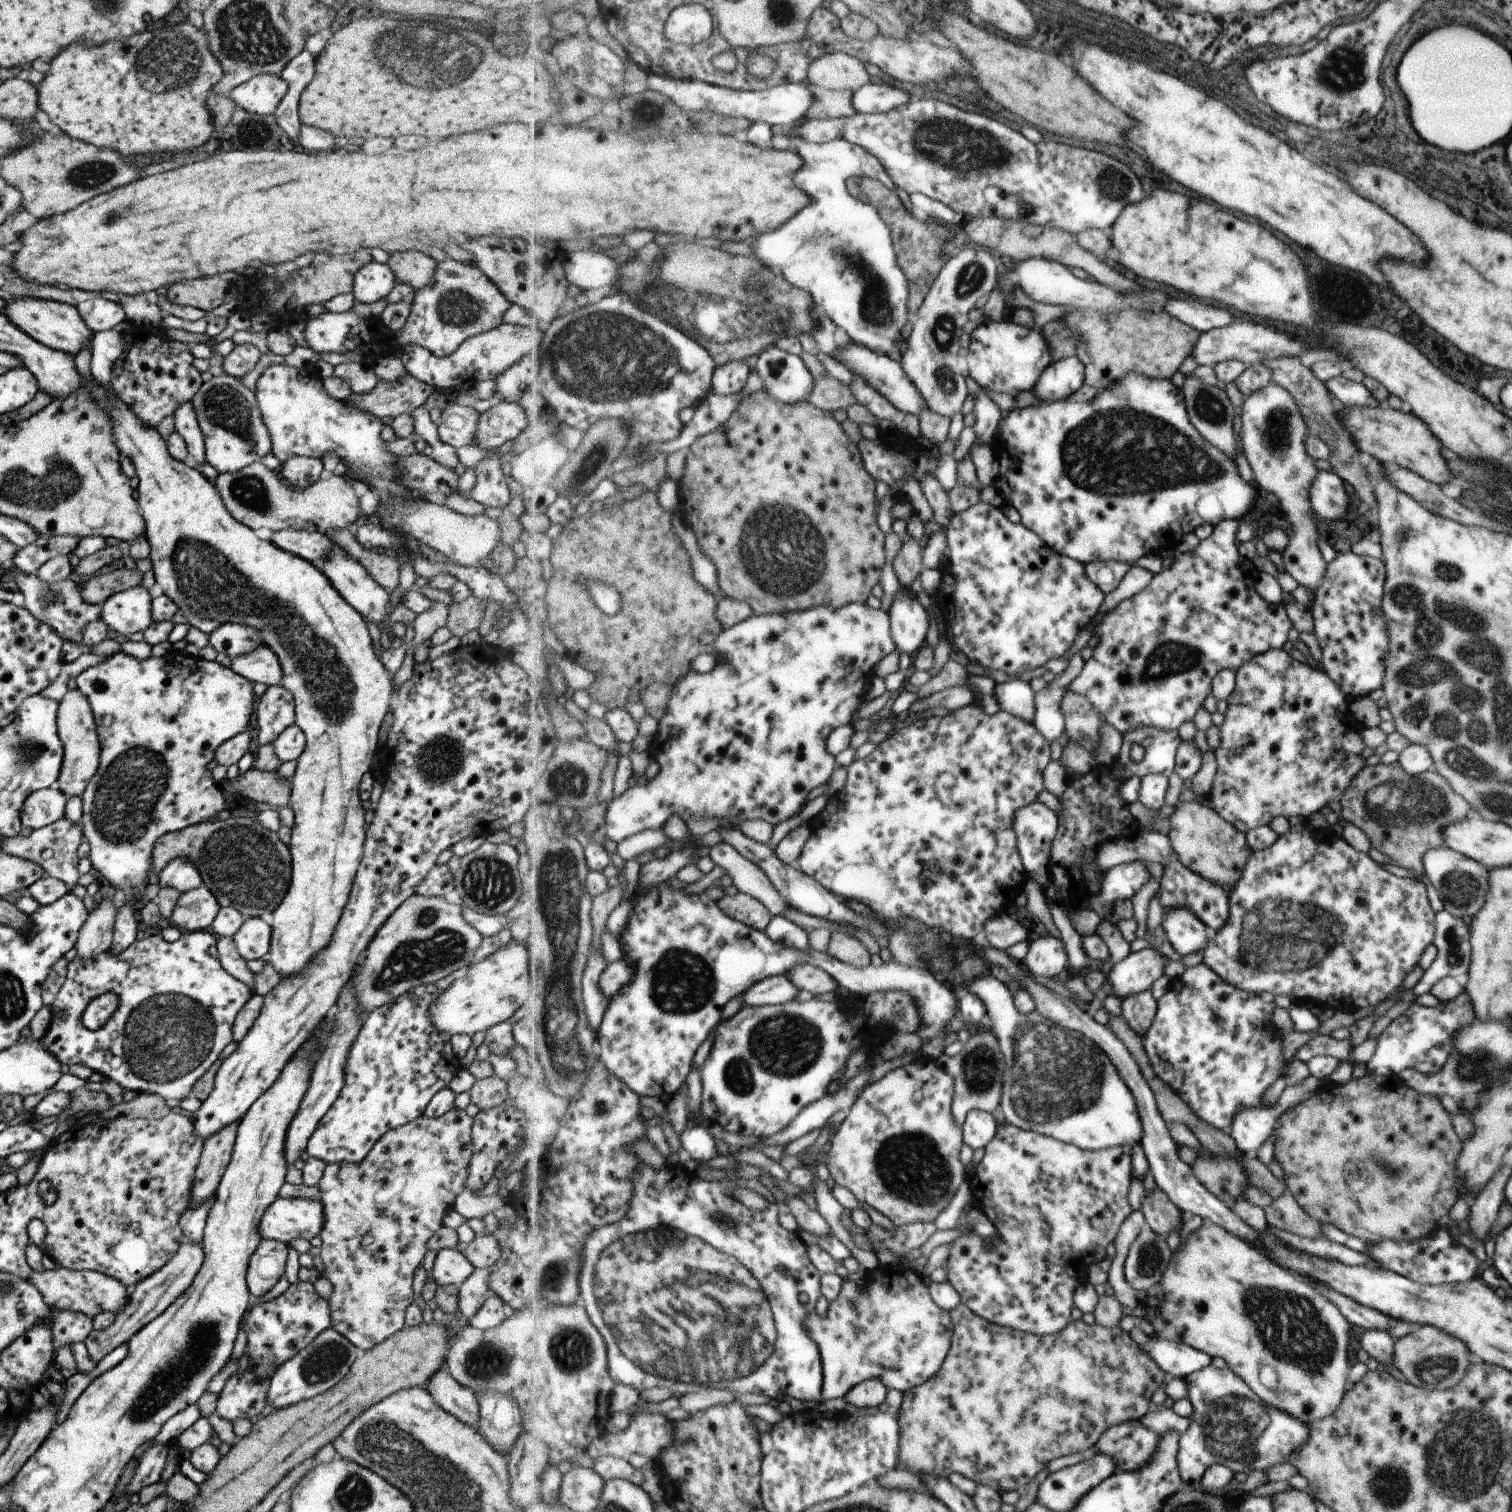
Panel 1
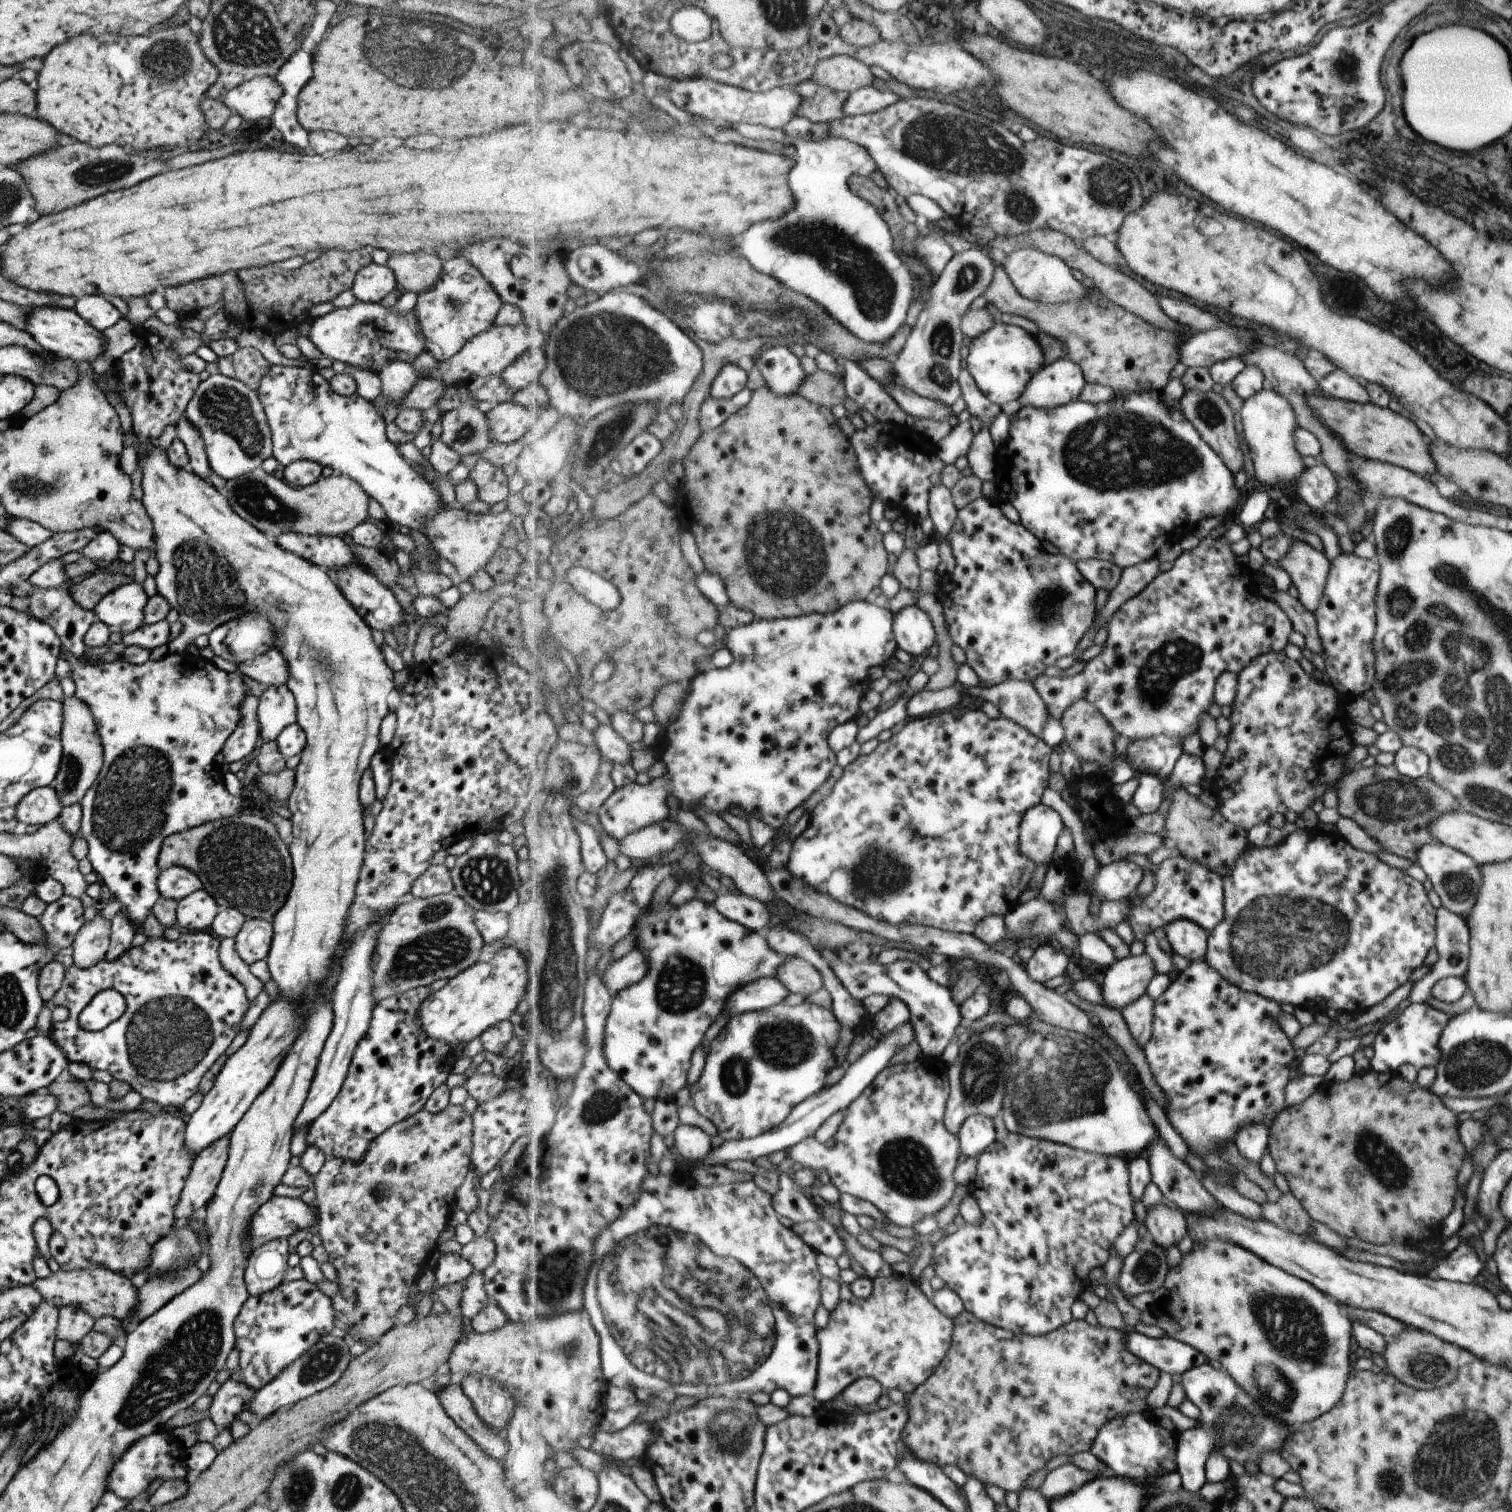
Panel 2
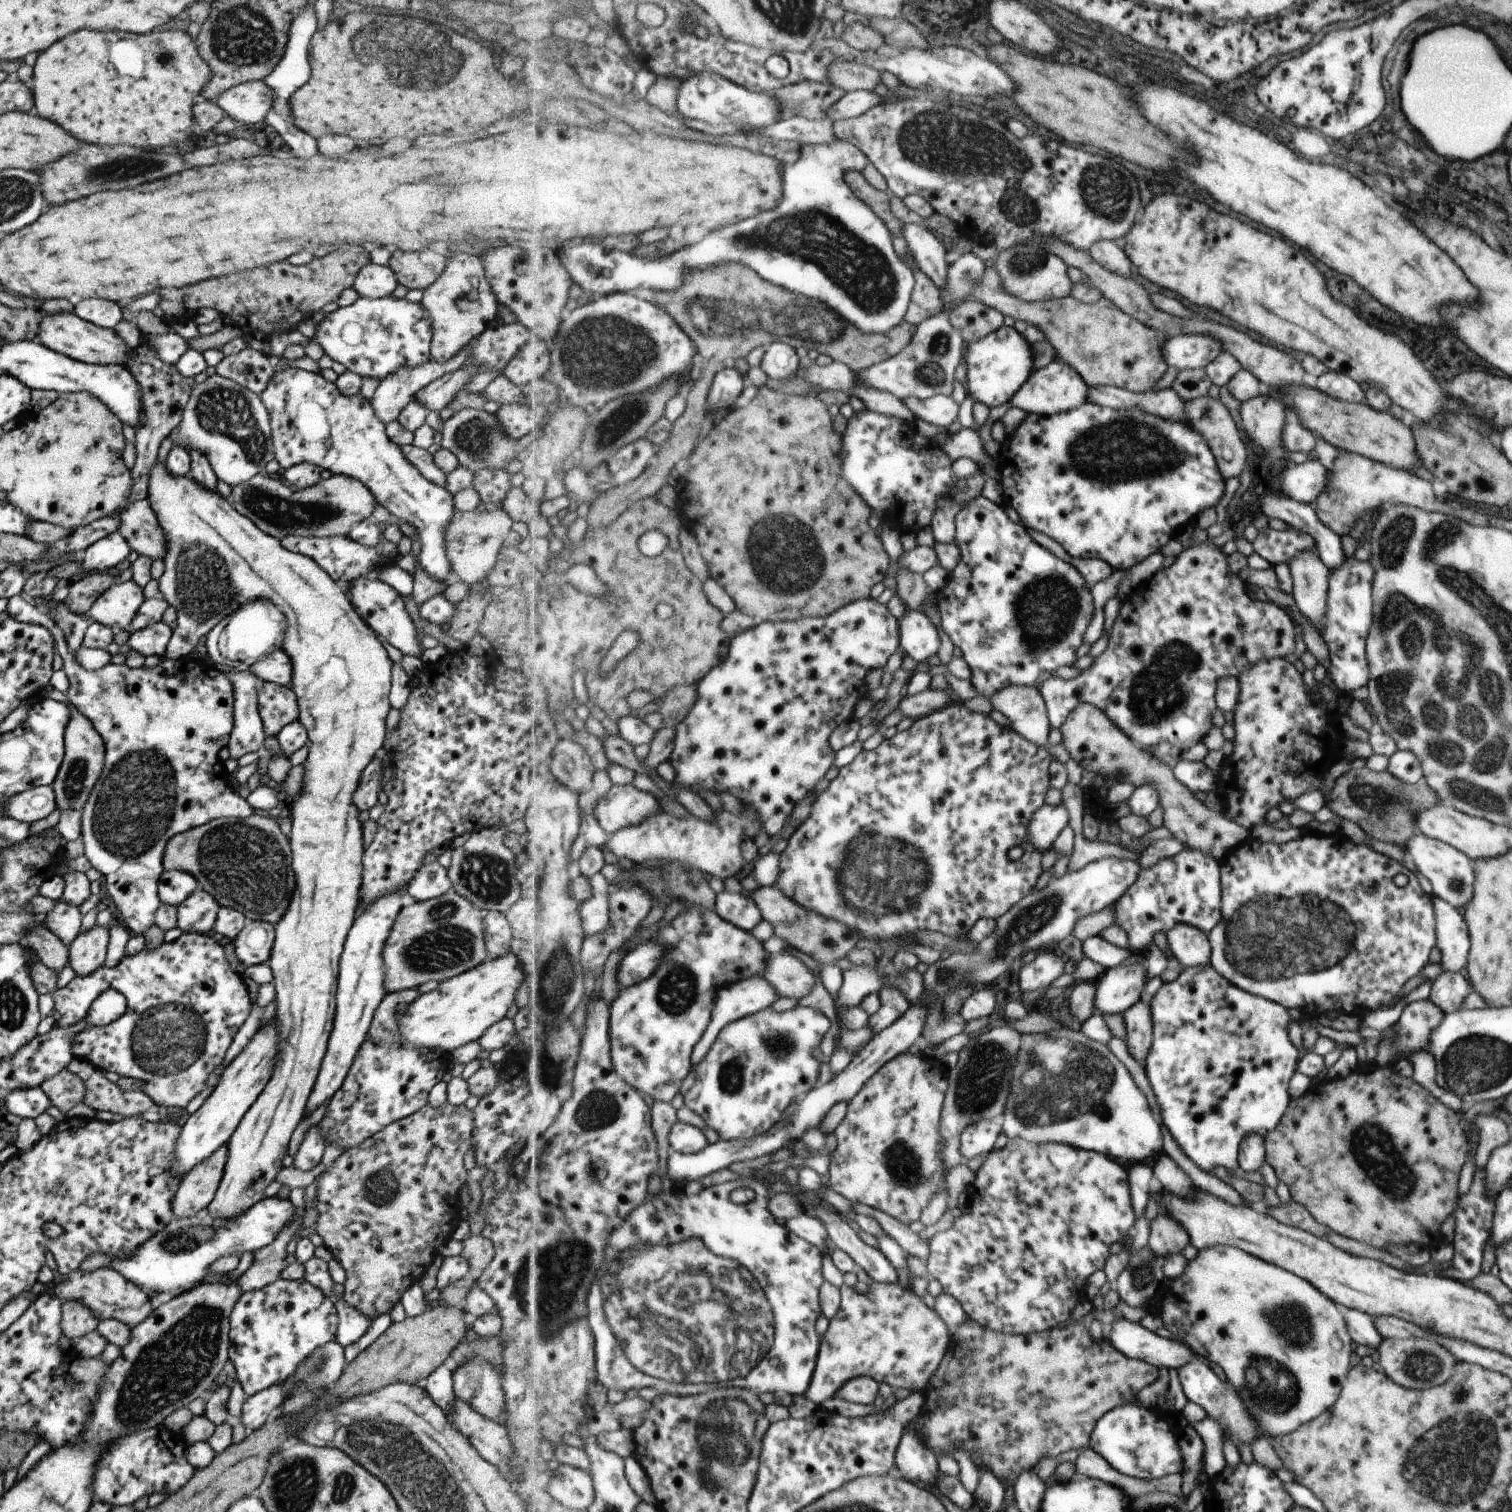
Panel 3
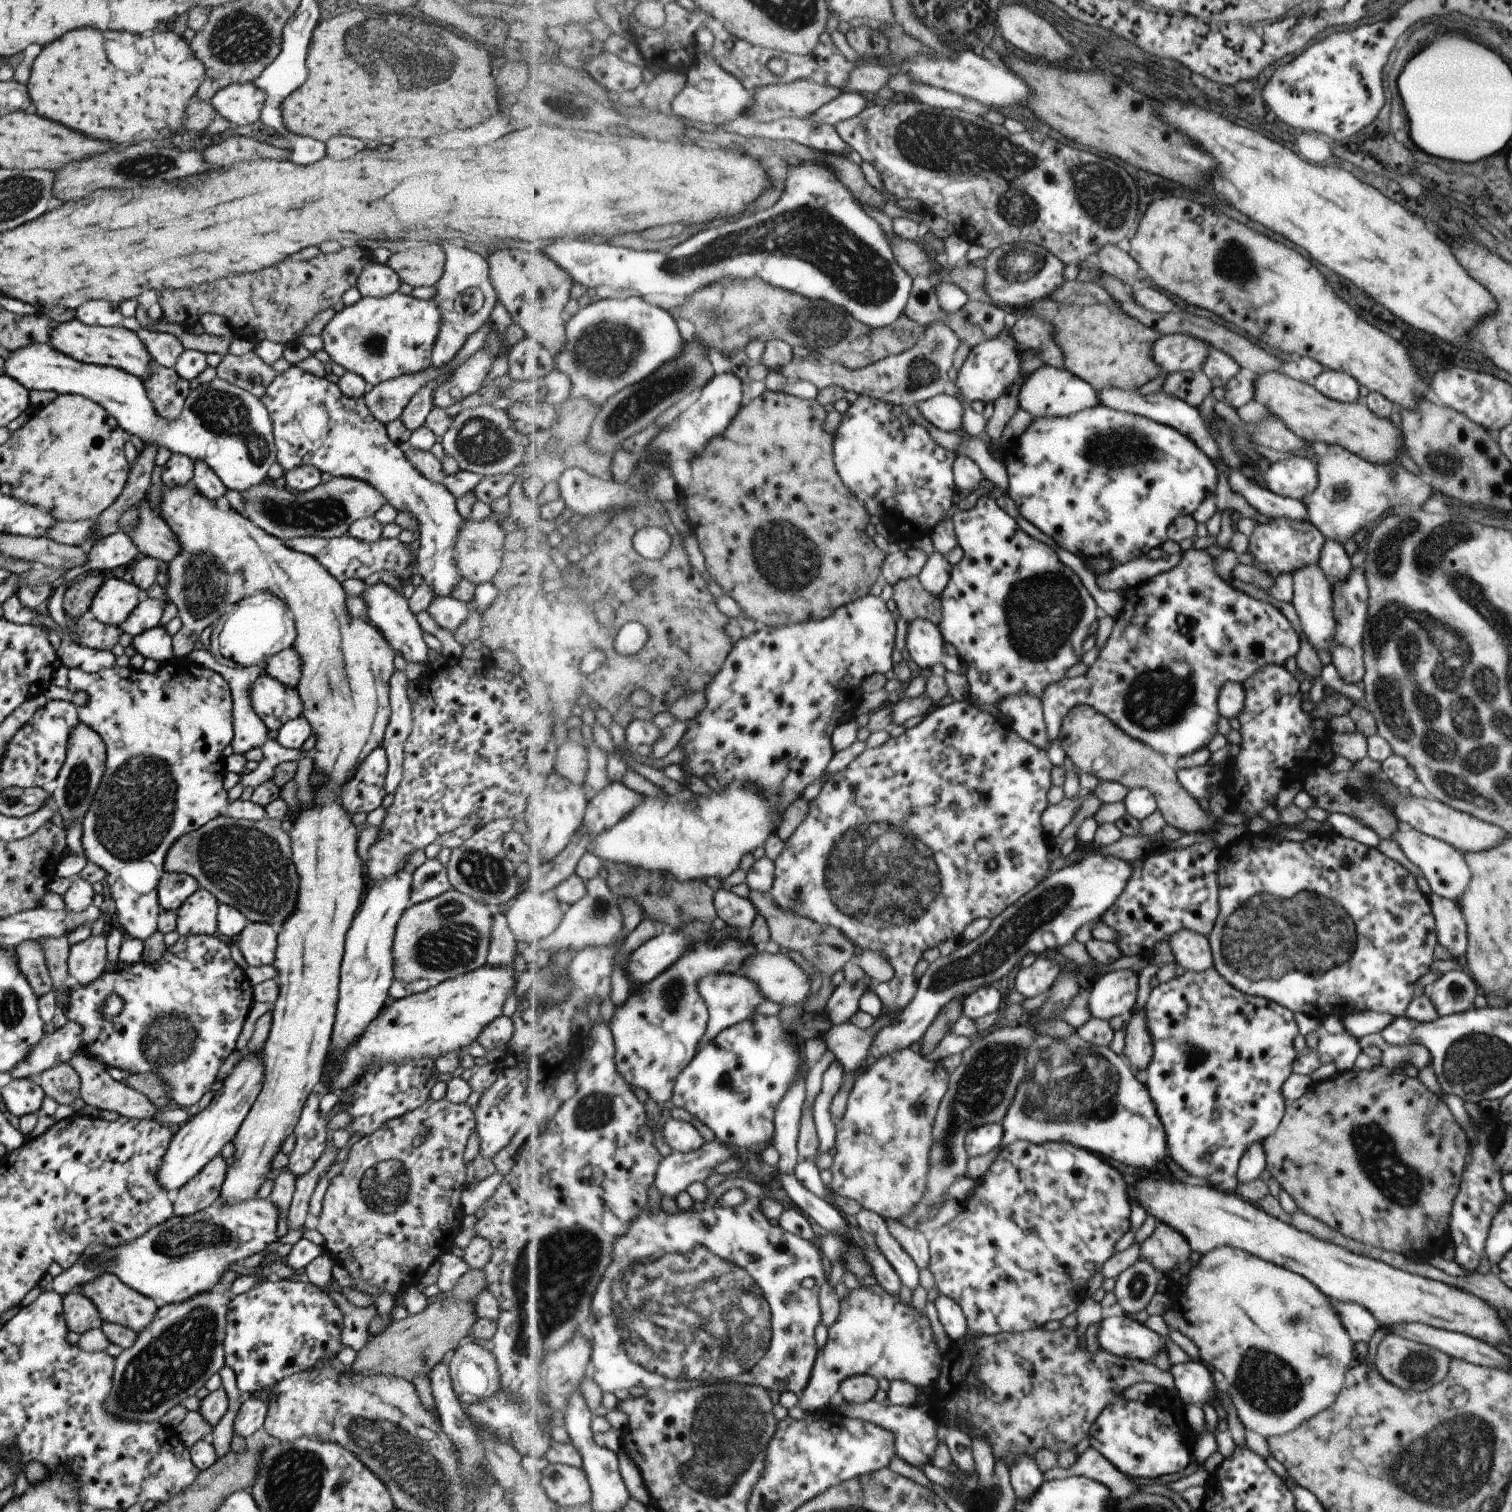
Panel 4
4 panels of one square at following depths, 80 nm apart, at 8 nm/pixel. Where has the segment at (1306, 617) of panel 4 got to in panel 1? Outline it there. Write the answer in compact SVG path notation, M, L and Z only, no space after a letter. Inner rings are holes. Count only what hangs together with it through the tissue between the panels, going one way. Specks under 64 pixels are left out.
M1272 381L1267 386L1244 398L1241 405L1240 420L1241 450L1243 450L1242 454L1251 468L1252 479L1257 481L1258 487L1261 488L1264 494L1271 492L1275 495L1282 513L1283 526L1290 530L1288 543L1280 552L1284 570L1299 585L1309 588L1313 594L1316 586L1320 584L1327 564L1323 561L1316 545L1316 539L1319 538L1319 535L1315 529L1315 519L1313 519L1315 512L1313 512L1310 505L1309 492L1313 480L1318 475L1318 469L1313 465L1313 458L1308 455L1304 448L1304 440L1310 434L1300 408L1293 400L1292 394L1287 392L1287 389Z

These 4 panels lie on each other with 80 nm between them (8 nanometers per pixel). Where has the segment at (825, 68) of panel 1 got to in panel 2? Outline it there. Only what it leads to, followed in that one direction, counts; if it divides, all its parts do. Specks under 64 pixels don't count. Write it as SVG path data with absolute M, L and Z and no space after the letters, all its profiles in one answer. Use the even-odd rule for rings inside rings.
M845 53L817 63L812 80L824 87L854 93L860 88L871 86L875 77L864 62Z

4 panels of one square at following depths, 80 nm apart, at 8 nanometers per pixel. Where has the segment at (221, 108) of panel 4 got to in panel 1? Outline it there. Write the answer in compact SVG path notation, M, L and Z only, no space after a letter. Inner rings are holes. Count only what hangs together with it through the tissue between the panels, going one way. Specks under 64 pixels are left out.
M257 75L233 88L228 96L247 114L274 114L275 107L285 96L286 82L279 75Z

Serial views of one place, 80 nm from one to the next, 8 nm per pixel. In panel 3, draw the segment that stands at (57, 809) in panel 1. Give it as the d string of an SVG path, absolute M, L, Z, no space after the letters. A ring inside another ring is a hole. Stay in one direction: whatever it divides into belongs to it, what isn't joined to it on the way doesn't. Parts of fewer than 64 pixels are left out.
M48 785L33 787L2 802L3 816L29 824L49 816L55 808L54 792Z

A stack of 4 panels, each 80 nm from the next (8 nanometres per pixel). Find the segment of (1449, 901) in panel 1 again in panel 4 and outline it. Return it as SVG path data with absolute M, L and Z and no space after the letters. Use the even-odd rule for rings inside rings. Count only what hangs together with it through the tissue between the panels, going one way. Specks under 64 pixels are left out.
M1407 826L1395 831L1392 839L1397 842L1405 858L1421 870L1421 875L1427 881L1431 893L1458 902L1472 878L1471 869L1462 853L1445 841L1427 836Z

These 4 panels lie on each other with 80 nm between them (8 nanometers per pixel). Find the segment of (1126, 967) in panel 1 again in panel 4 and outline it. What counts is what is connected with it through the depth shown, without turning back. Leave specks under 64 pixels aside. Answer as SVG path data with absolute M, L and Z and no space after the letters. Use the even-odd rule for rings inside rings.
M1117 969L1095 979L1090 992L1093 1017L1109 1020L1115 1016L1127 1017L1137 1004L1139 975L1133 970Z

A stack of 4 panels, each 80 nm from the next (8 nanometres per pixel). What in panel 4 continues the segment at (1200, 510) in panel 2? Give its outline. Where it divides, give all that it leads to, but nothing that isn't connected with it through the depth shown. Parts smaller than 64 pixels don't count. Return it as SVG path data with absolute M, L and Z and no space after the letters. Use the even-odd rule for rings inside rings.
M1097 405L1064 417L1033 418L1026 430L1016 438L1016 445L1005 450L1005 453L1009 454L1005 464L1010 474L1007 495L1015 502L1019 514L1043 533L1053 538L1056 544L1064 550L1079 556L1082 561L1091 557L1107 557L1112 559L1114 566L1126 565L1132 560L1147 556L1149 550L1163 546L1169 540L1168 532L1173 520L1185 515L1191 516L1193 510L1201 504L1201 500L1207 498L1207 494L1210 496L1213 494L1215 480L1217 480L1217 474L1215 474L1217 470L1213 466L1213 461L1200 449L1192 437L1187 436L1175 427L1161 424L1152 418L1118 411L1105 405Z

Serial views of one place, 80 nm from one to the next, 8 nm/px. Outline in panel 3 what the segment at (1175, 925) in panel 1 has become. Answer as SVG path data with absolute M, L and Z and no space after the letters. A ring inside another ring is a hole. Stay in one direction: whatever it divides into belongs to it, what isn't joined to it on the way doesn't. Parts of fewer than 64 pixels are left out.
M1179 923L1166 932L1171 953L1185 967L1207 965L1211 958L1211 945L1206 933L1193 925Z

